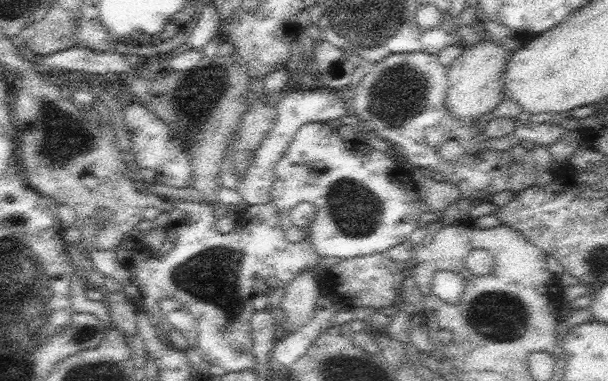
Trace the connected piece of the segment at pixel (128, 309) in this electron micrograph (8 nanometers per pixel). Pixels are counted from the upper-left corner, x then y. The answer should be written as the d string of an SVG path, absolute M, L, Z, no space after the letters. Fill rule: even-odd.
M125 293L107 295L105 301L109 303L111 325L115 329L119 329L123 339L129 343L129 339L133 339L139 333L139 329L137 329L137 311L135 311L133 303L125 299Z

